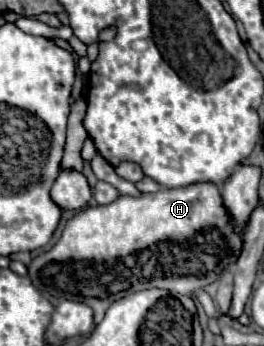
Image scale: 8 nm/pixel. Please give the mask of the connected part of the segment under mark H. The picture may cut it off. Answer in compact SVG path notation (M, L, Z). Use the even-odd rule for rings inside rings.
M193 184L193 186L185 186L185 188L167 188L167 190L159 190L155 194L141 194L139 198L131 198L131 196L119 196L115 202L107 204L107 206L95 206L95 208L85 208L81 210L79 214L75 214L63 228L63 234L59 238L59 242L45 254L37 256L31 260L31 264L27 266L29 270L29 278L31 282L35 284L37 290L41 292L47 292L47 294L53 294L55 298L59 300L71 300L71 292L79 292L79 300L89 304L93 310L95 310L95 316L99 316L103 320L103 312L107 312L107 308L115 302L115 300L121 300L123 296L129 296L133 292L139 292L139 290L147 290L147 288L163 288L163 290L169 290L169 292L175 292L175 294L191 294L199 288L205 288L207 284L215 282L219 278L219 274L223 272L223 268L237 260L239 256L239 250L241 250L241 234L237 236L231 226L229 226L229 218L227 218L227 212L223 208L223 202L221 202L221 194L217 190L215 184Z

